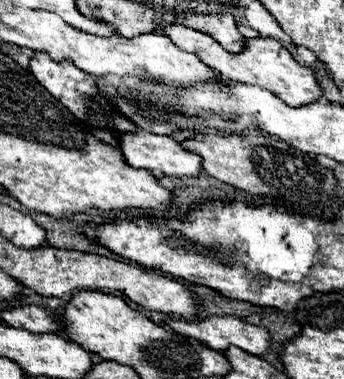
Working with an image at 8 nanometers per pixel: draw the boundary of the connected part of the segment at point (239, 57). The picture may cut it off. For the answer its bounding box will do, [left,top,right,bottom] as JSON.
[161,24,323,106]

